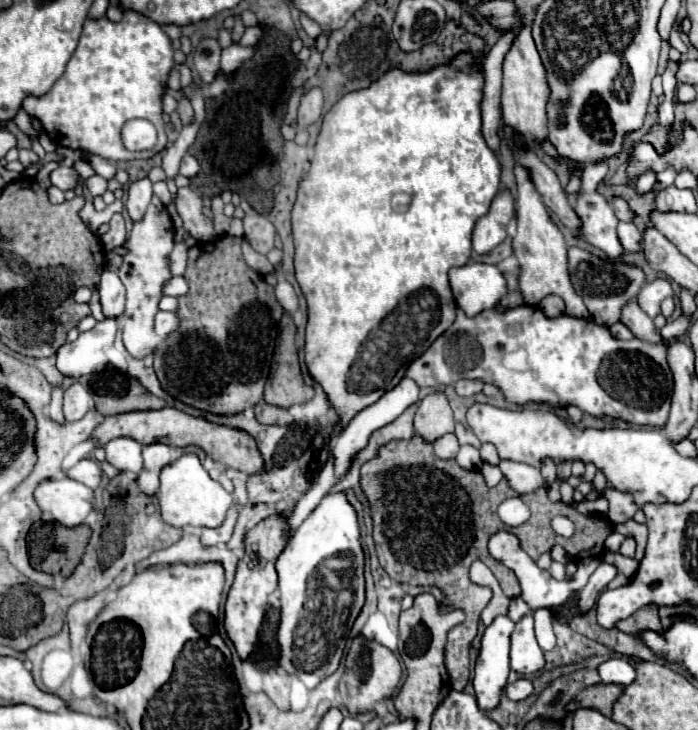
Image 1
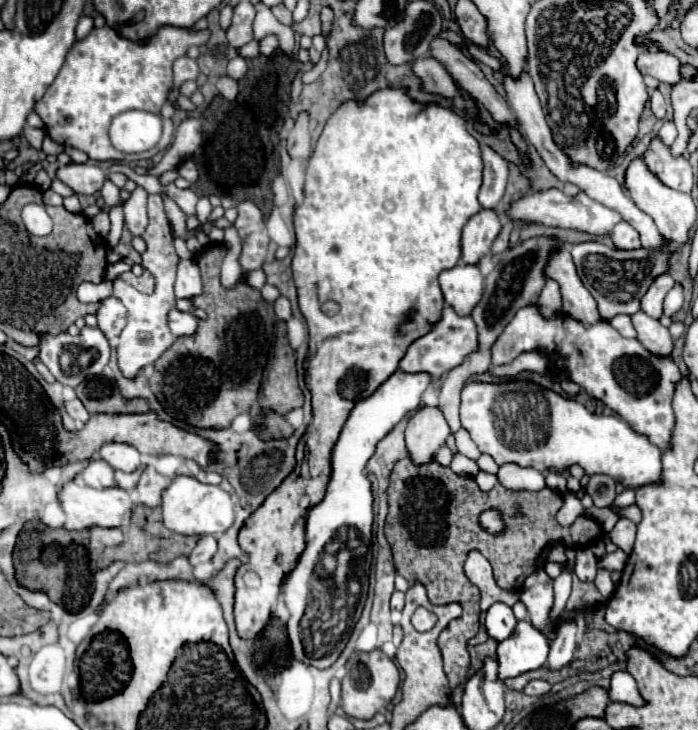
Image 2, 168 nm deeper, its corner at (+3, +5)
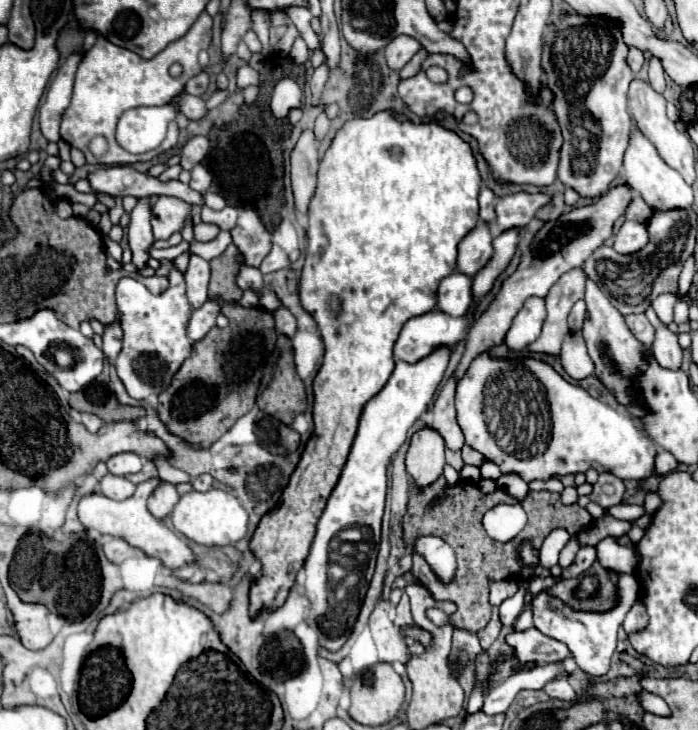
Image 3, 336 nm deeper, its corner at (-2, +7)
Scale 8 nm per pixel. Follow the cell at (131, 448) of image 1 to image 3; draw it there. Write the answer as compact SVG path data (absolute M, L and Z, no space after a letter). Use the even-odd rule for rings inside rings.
M121 452L121 454L115 454L107 460L107 468L109 468L109 472L113 472L117 476L135 474L143 468L143 458L133 452Z

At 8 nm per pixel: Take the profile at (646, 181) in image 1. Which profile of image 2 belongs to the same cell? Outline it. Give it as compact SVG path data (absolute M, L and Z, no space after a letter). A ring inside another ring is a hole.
M664 122L662 128L660 128L660 132L658 132L658 136L660 136L668 146L670 146L670 144L676 140L676 136L678 136L674 122Z

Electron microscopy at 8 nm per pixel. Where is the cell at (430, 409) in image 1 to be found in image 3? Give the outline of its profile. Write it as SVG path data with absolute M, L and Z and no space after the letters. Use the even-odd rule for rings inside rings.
M421 428L411 436L405 458L407 474L419 488L431 484L443 474L445 466L445 440L435 428Z

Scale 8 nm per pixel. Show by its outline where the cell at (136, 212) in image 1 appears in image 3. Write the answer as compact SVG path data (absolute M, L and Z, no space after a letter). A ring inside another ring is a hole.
M139 198L137 206L131 210L131 222L129 222L129 248L133 250L133 264L137 270L145 268L149 256L147 250L153 244L151 234L151 202L149 198Z

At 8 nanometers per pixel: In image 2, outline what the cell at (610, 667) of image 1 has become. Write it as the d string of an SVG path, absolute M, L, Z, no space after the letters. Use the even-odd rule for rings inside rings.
M616 672L612 676L610 700L626 702L626 704L632 704L632 706L636 706L640 702L640 692L636 688L636 680L628 672Z

